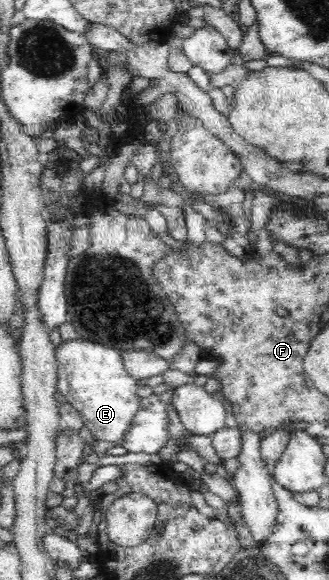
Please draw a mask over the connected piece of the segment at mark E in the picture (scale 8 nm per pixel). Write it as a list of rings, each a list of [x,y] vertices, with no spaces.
[[[84,338],[62,341],[55,350],[58,362],[58,390],[78,411],[92,438],[120,444],[139,407],[138,382],[125,370],[122,355],[116,348]]]

